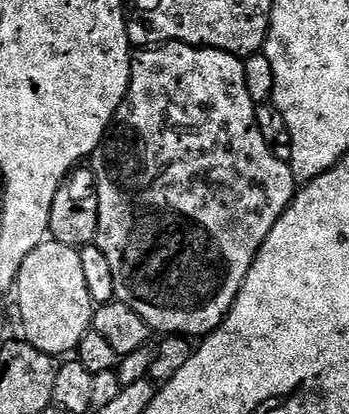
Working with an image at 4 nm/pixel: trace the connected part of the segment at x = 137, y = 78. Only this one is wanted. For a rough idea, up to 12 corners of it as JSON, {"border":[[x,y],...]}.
{"border":[[136,49],[89,159],[152,331],[222,324],[295,199],[238,54]]}

